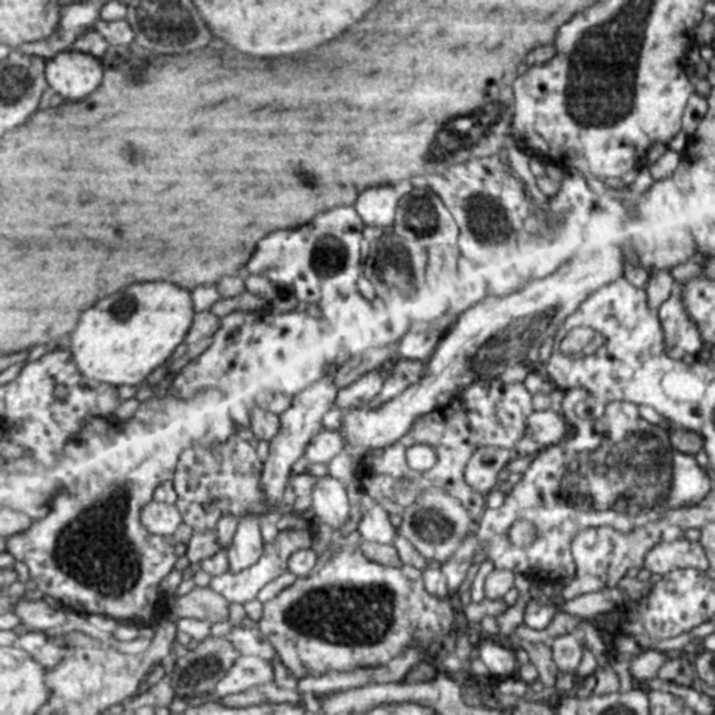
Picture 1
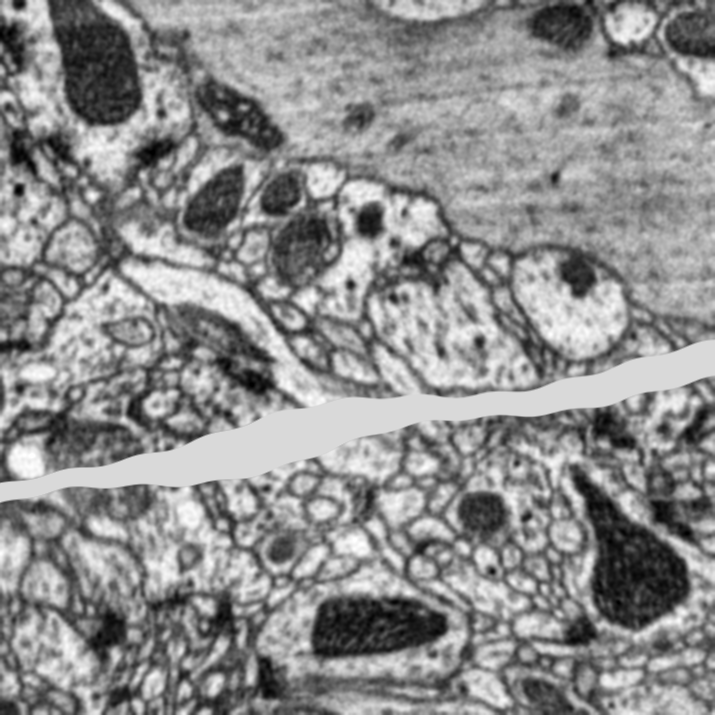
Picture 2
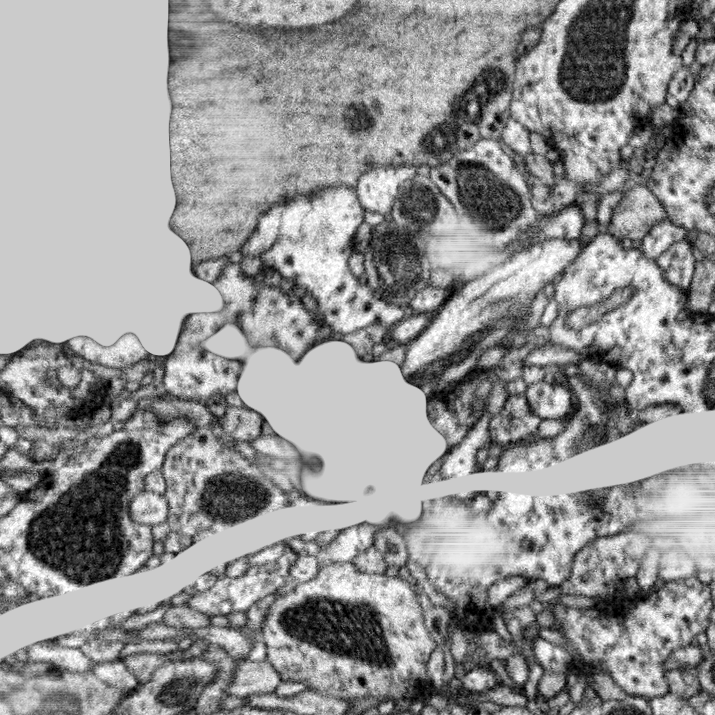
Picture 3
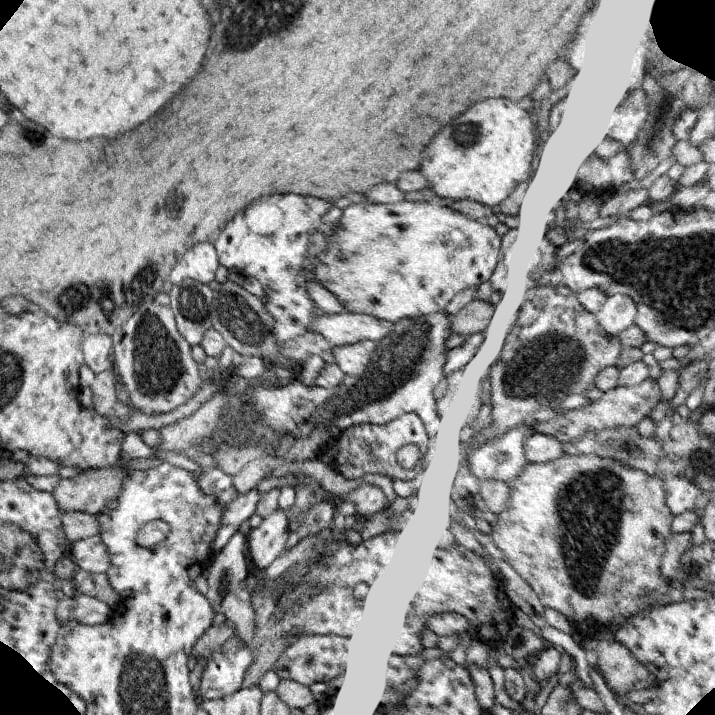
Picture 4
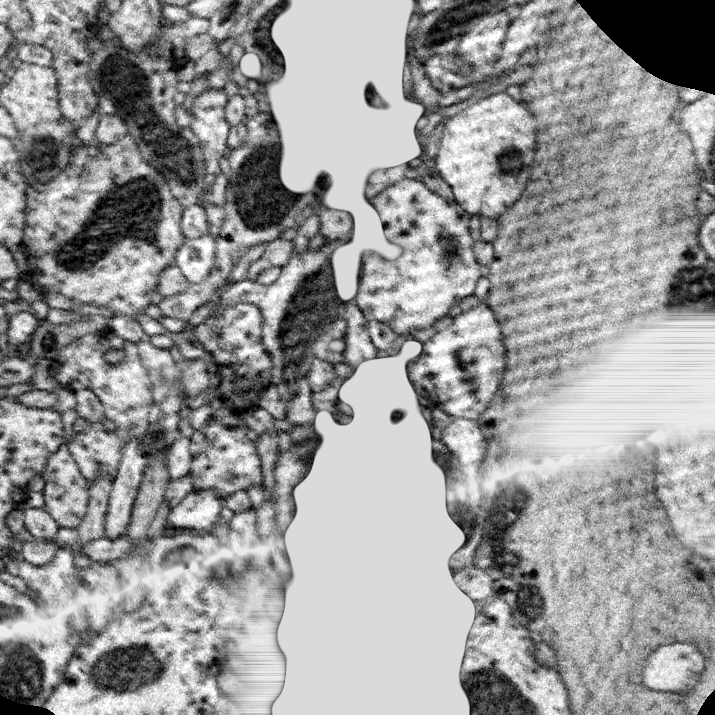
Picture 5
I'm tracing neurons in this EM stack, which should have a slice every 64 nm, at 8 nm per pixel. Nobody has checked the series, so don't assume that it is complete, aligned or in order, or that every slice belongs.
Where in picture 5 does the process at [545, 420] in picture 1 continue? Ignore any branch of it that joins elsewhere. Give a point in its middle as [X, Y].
[198, 511]

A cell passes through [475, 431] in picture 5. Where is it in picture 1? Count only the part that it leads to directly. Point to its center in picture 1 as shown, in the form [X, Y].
[378, 206]

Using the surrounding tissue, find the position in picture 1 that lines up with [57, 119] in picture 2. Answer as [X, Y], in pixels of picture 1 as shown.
[646, 124]

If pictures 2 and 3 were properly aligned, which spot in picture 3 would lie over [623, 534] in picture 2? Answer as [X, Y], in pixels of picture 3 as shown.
[89, 501]

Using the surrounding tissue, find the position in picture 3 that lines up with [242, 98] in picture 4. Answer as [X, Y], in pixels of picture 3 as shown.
[240, 90]

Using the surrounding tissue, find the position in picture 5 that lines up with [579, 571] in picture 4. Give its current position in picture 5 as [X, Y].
[82, 255]

